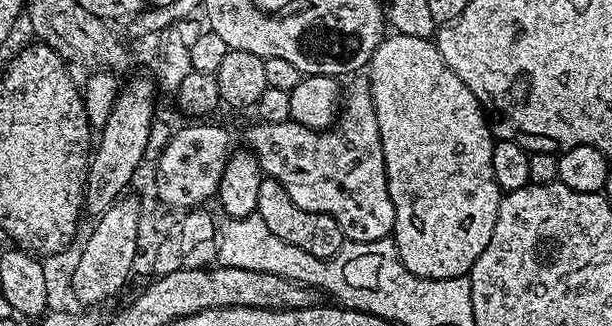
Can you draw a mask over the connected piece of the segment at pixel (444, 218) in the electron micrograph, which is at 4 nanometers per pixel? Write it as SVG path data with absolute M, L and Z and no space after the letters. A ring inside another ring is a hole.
M402 34L394 35L384 35L382 42L377 46L377 50L371 55L369 65L369 73L371 72L369 87L377 114L377 130L381 130L381 150L385 154L385 174L389 182L389 198L393 198L393 210L395 211L393 239L399 251L401 262L413 274L430 280L467 276L477 262L477 258L481 258L481 250L485 250L485 246L489 246L489 238L493 238L493 226L497 222L497 210L501 199L501 189L493 174L495 140L491 126L482 104L469 90L469 86L465 86L465 82L461 82L461 78L457 78L457 74L453 74L453 70L449 70L445 58L441 58L437 46L431 40L413 38Z

